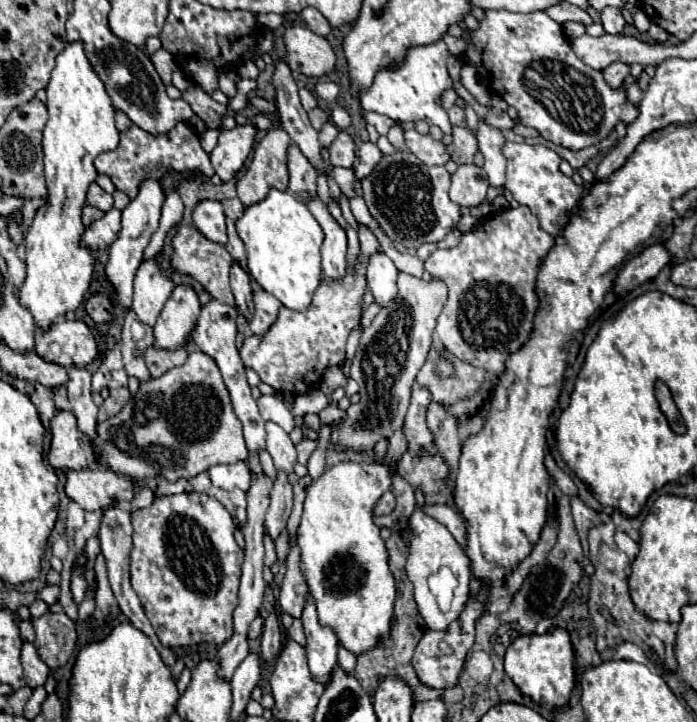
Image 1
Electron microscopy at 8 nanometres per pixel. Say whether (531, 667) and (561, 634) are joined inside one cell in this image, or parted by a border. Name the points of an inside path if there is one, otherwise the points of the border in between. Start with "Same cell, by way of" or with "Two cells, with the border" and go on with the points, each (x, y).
Same cell, by way of (535, 650)

